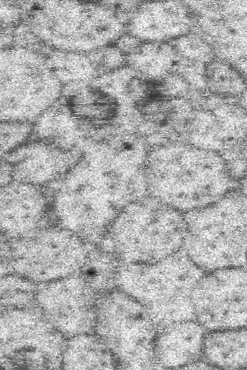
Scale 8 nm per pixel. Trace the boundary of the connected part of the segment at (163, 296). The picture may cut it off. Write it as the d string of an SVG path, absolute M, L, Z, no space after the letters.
M173 254L161 264L129 264L125 268L117 268L116 286L145 308L144 312L149 314L151 324L163 326L177 320L193 320L193 304L189 300L189 292L201 278L205 278L205 272L193 266L185 256Z

